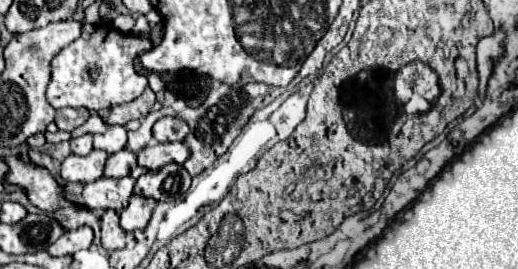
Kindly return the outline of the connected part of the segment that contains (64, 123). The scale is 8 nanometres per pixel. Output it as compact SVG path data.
M58 109L54 123L62 131L72 131L72 129L80 127L82 123L86 123L88 117L90 117L90 113L86 109Z

